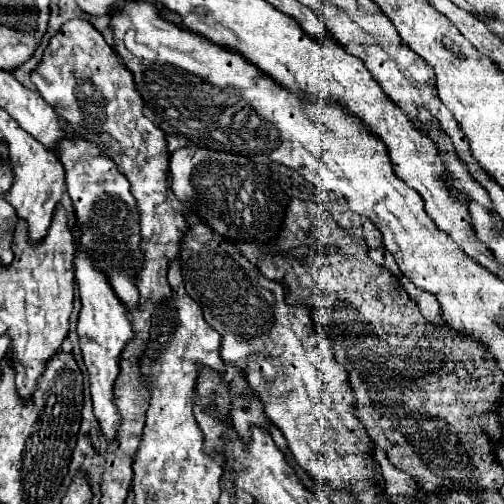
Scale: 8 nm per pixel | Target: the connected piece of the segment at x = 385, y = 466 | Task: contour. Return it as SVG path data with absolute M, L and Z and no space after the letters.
M377 449L374 459L380 464L382 474L386 480L385 492L390 497L398 495L419 495L417 485L413 479L403 471L400 472L392 465L383 449Z

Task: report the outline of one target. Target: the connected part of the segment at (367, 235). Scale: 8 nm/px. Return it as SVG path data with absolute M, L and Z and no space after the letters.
M364 219L362 227L364 227L364 241L366 241L366 245L372 247L372 249L382 247L382 233L376 229L376 225L370 219Z

